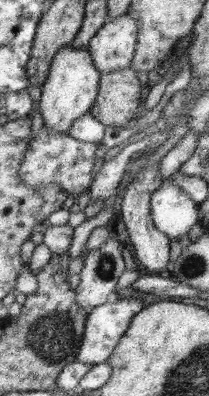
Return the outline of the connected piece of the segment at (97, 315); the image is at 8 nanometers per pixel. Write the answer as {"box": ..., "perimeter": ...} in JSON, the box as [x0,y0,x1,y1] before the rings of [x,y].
{"box":[78,298,145,365],"perimeter":[[[115,298],[90,310],[86,318],[85,334],[82,338],[82,344],[78,348],[78,361],[96,365],[109,359],[114,352],[114,348],[121,342],[122,336],[129,330],[134,316],[145,307],[144,302],[136,298]]]}

